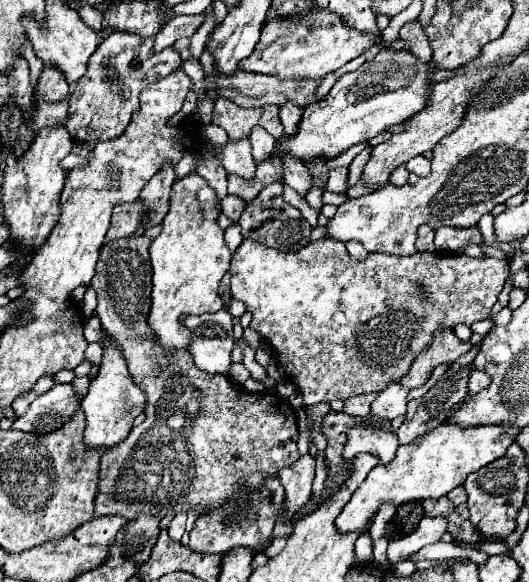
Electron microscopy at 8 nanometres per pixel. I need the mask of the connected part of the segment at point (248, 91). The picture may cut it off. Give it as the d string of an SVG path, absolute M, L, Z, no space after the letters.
M236 71L234 75L226 77L226 75L218 75L216 79L216 93L218 97L224 97L240 107L268 107L268 105L276 105L282 107L284 103L292 101L296 107L304 109L310 105L310 101L314 101L314 91L320 85L320 81L280 81L278 77L272 75L260 75L260 73L246 73L246 71Z

